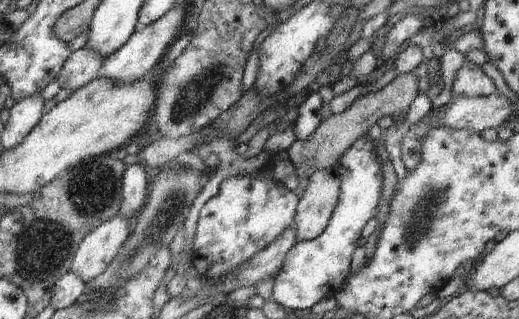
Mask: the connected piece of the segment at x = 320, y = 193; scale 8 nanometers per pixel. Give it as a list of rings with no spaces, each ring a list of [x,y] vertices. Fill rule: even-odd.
[[[320,169],[311,174],[293,222],[299,241],[315,239],[328,226],[340,189],[341,180],[335,169]]]

